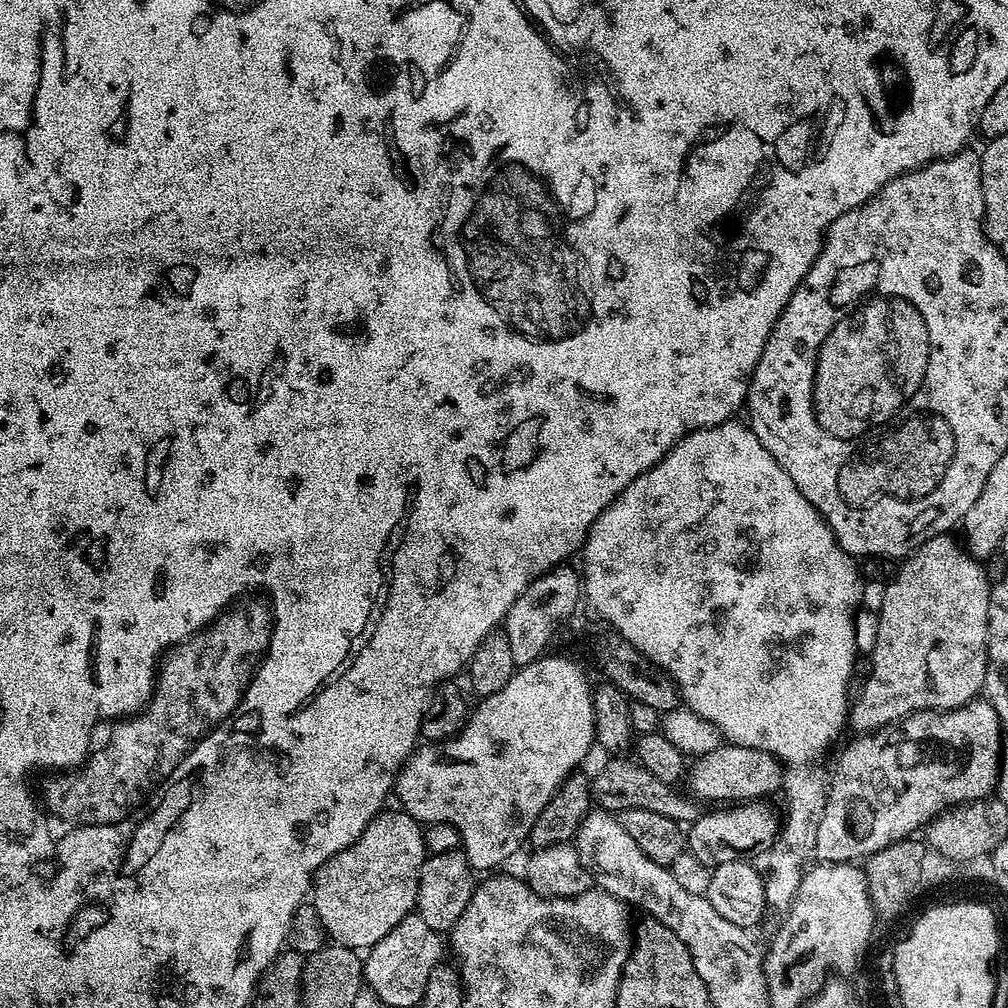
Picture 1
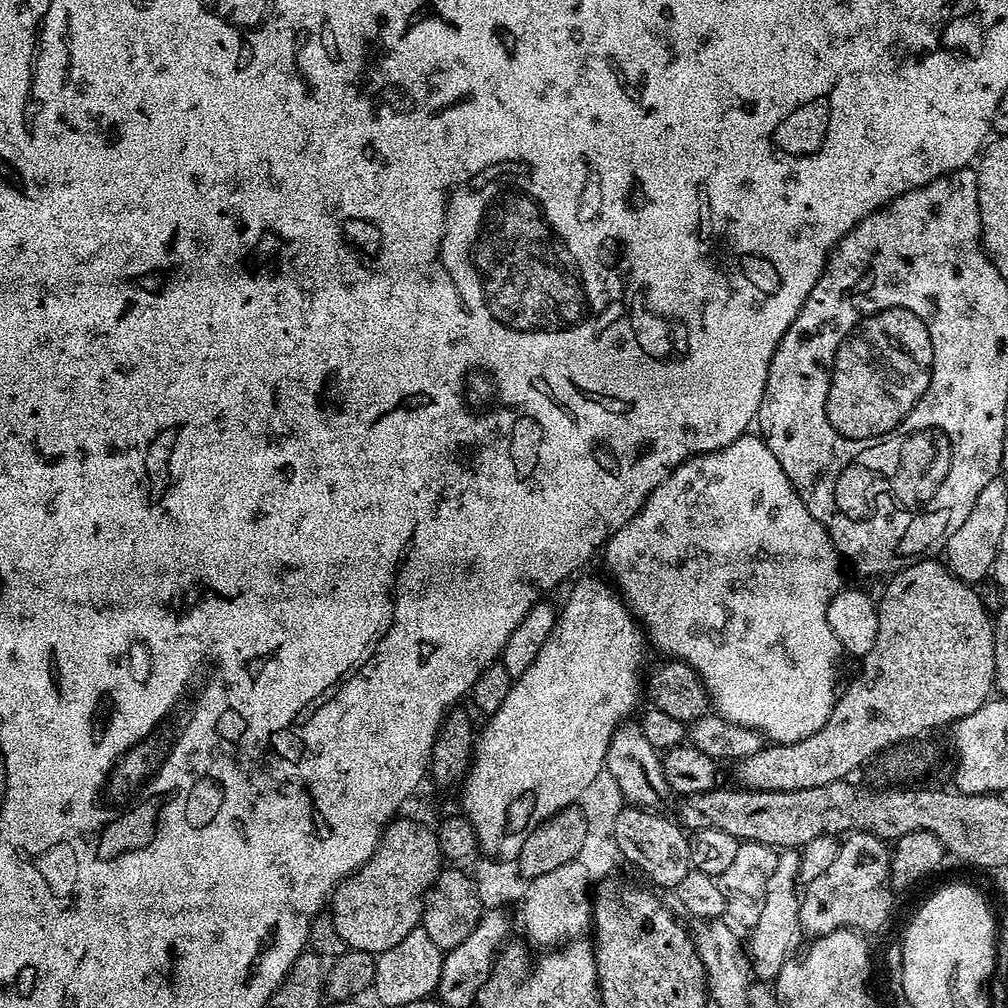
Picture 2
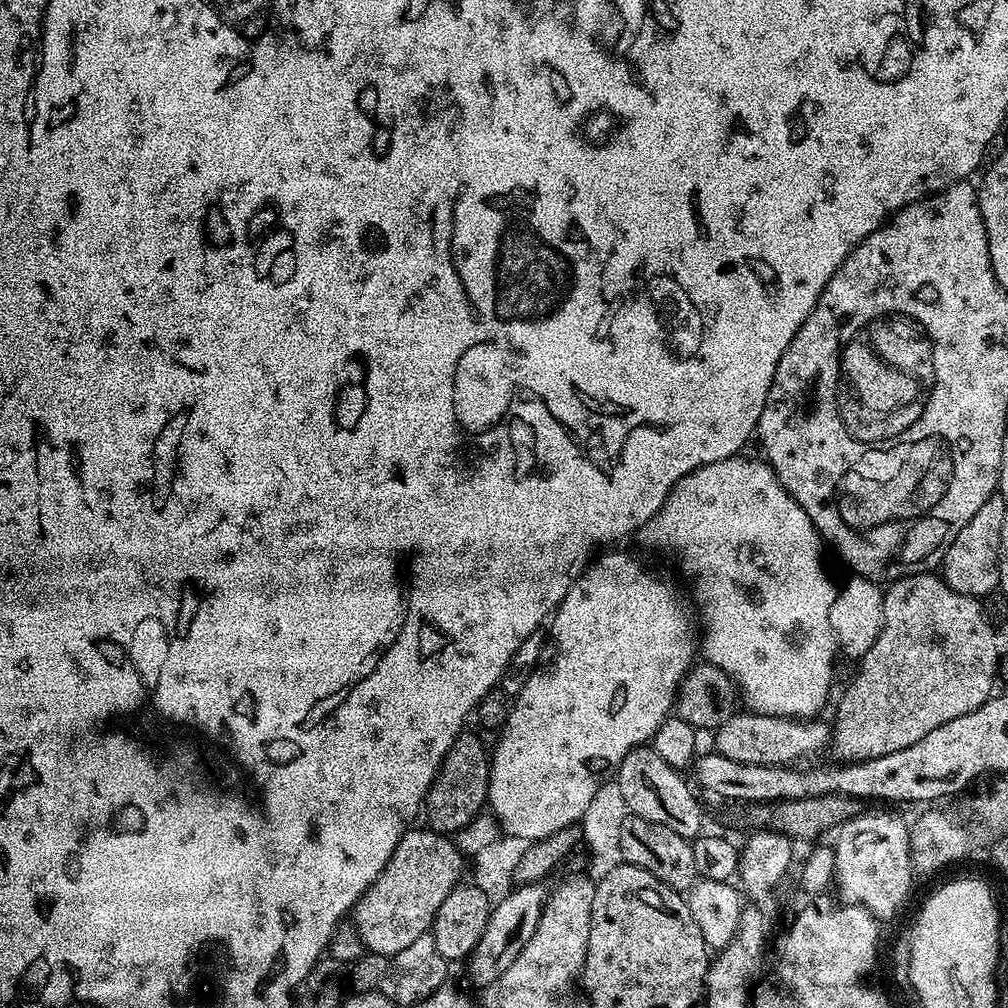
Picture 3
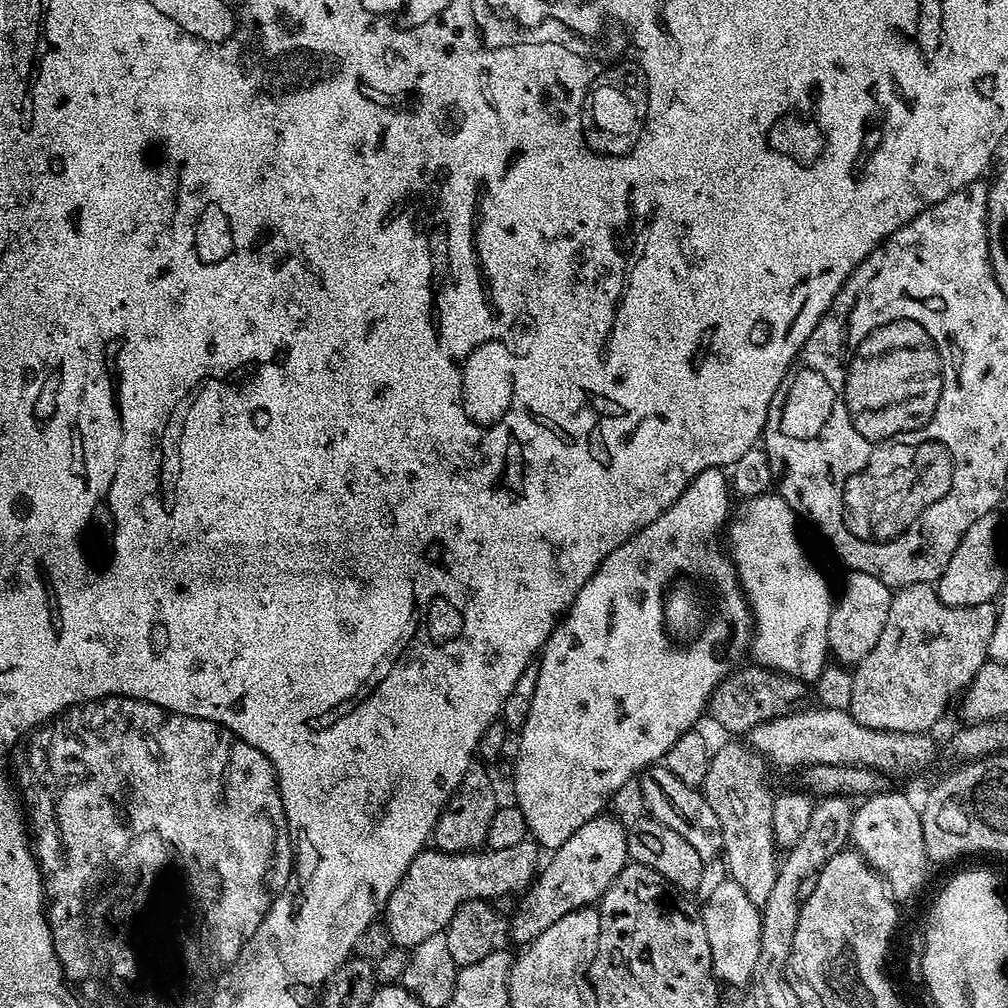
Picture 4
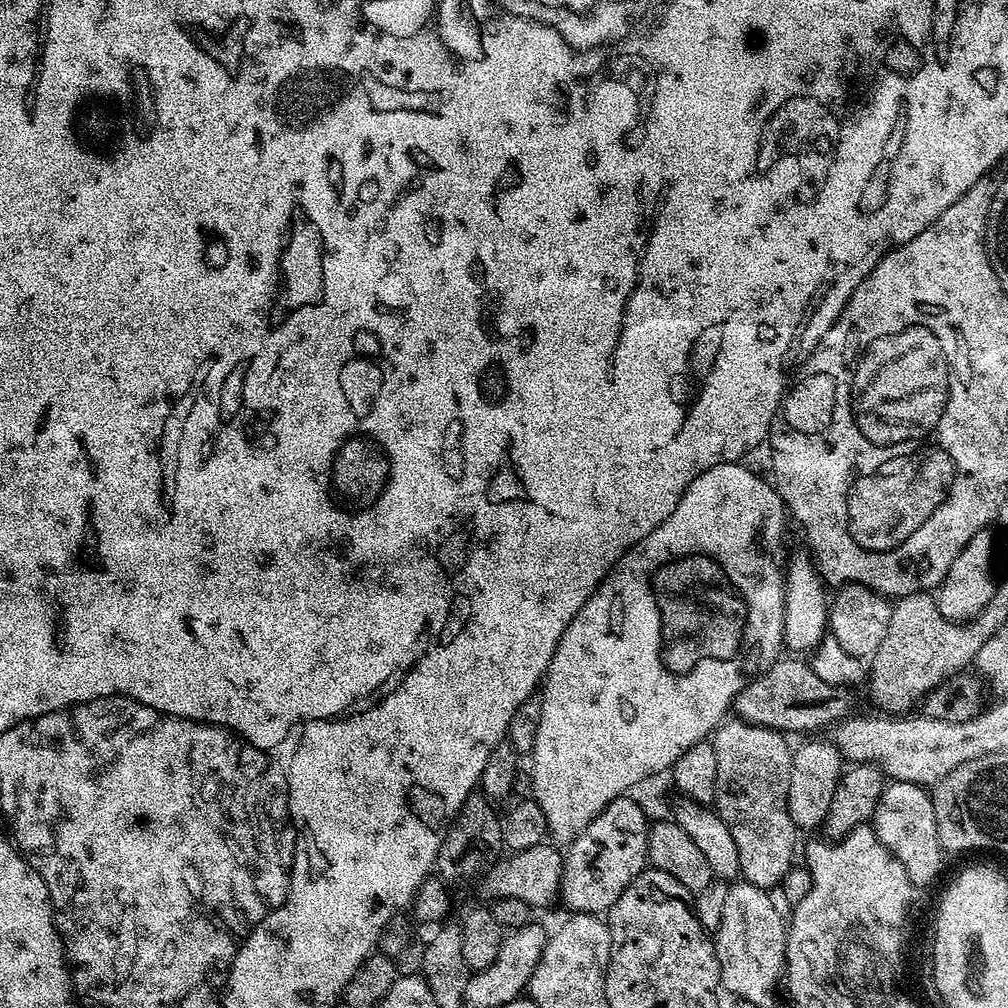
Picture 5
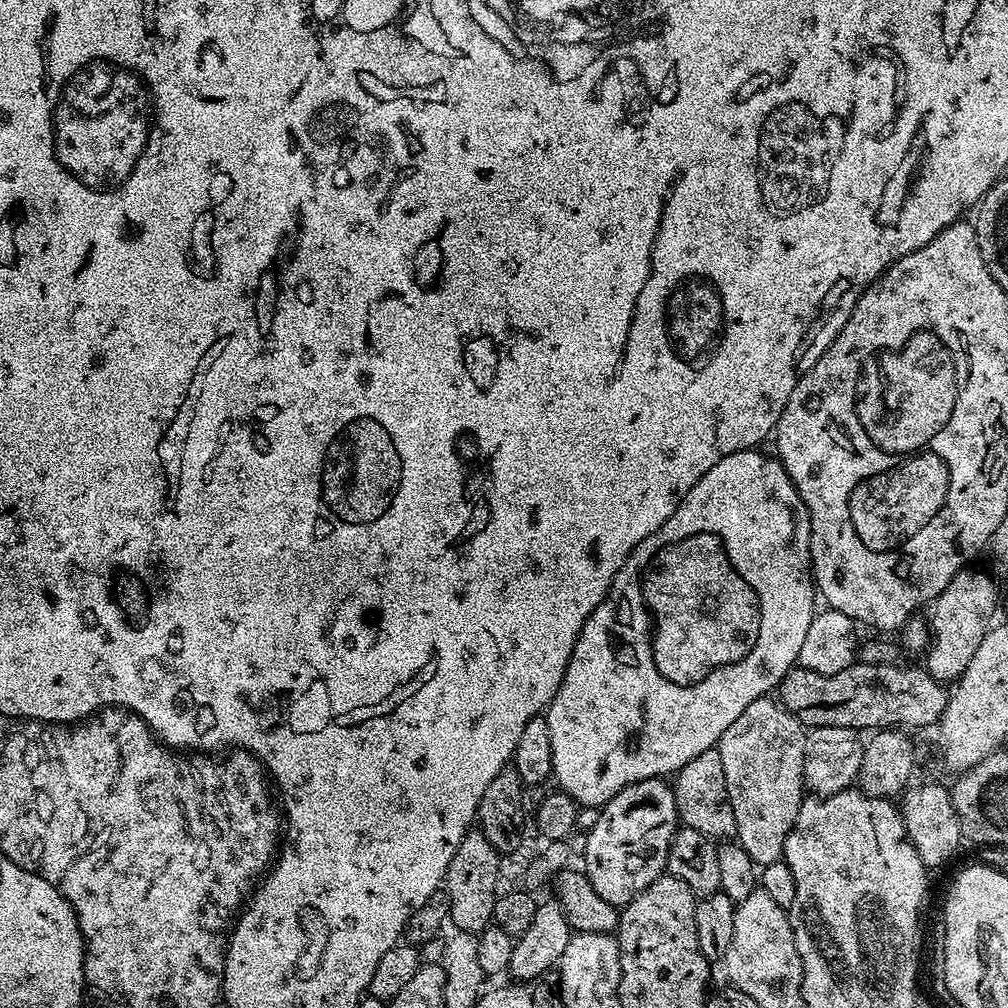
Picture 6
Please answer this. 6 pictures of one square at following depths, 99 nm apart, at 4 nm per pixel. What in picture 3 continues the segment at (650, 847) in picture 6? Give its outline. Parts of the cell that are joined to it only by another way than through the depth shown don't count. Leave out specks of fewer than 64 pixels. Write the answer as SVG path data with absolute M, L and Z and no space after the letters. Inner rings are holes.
M543 883L513 887L512 891L505 897L497 899L491 905L486 922L486 931L482 933L482 938L478 938L478 946L474 946L471 956L466 961L468 976L478 987L484 988L487 984L495 985L500 976L506 974L506 970L510 970L510 962L514 962L518 958L518 954L522 954L526 942L530 942L530 938L534 938L534 930L538 926L540 915L544 912L544 901L546 899L546 888L544 892L544 887Z

